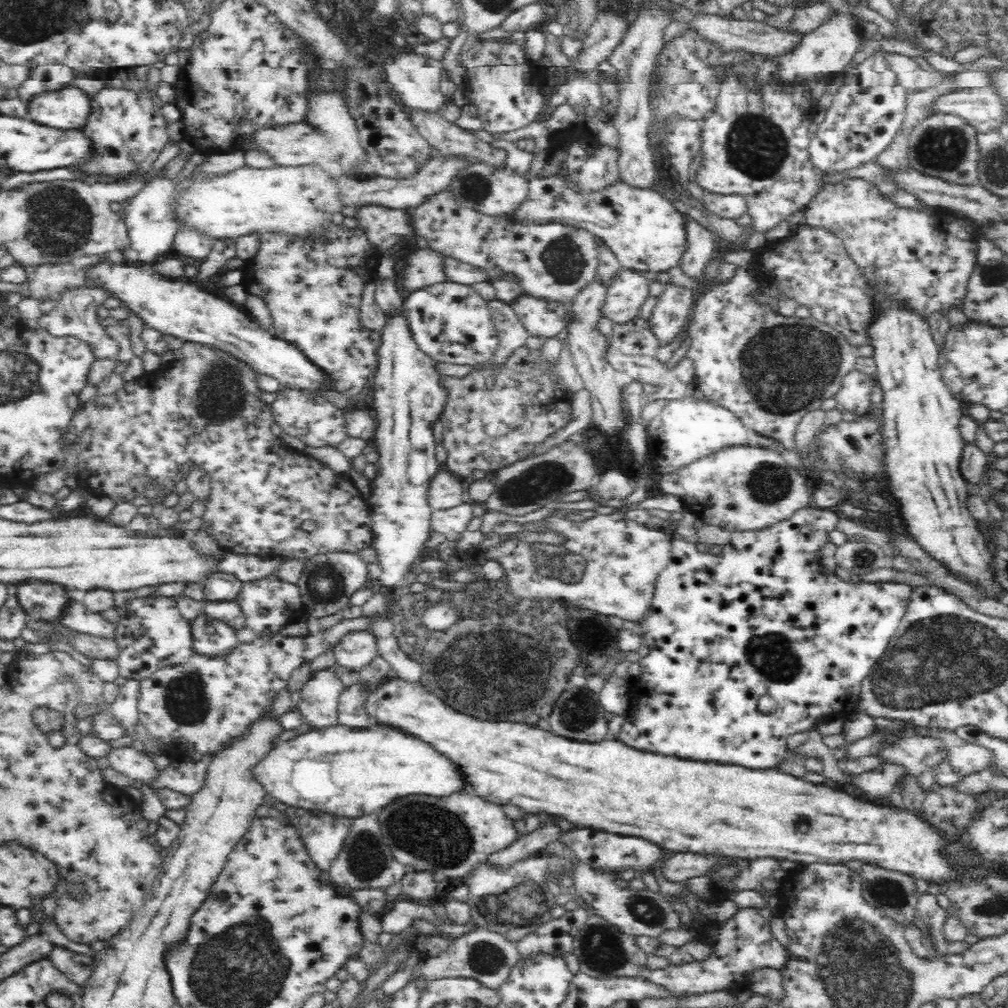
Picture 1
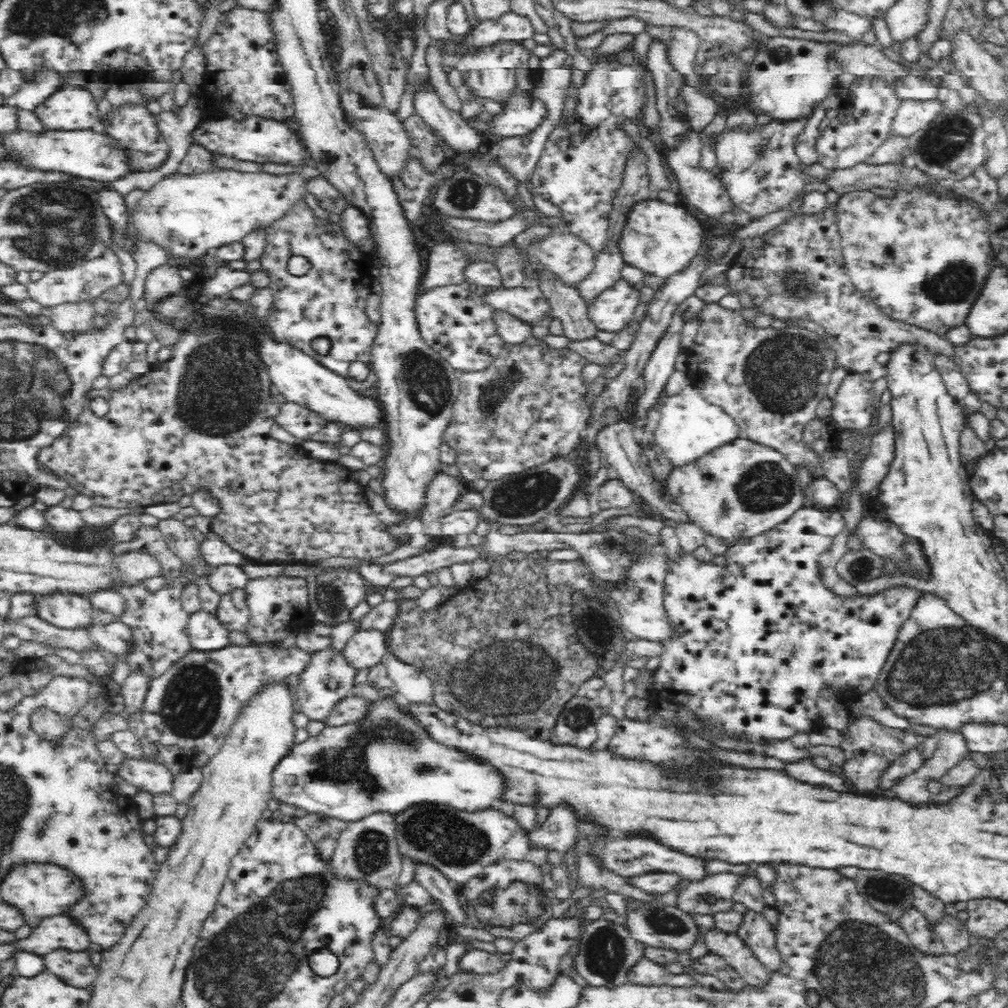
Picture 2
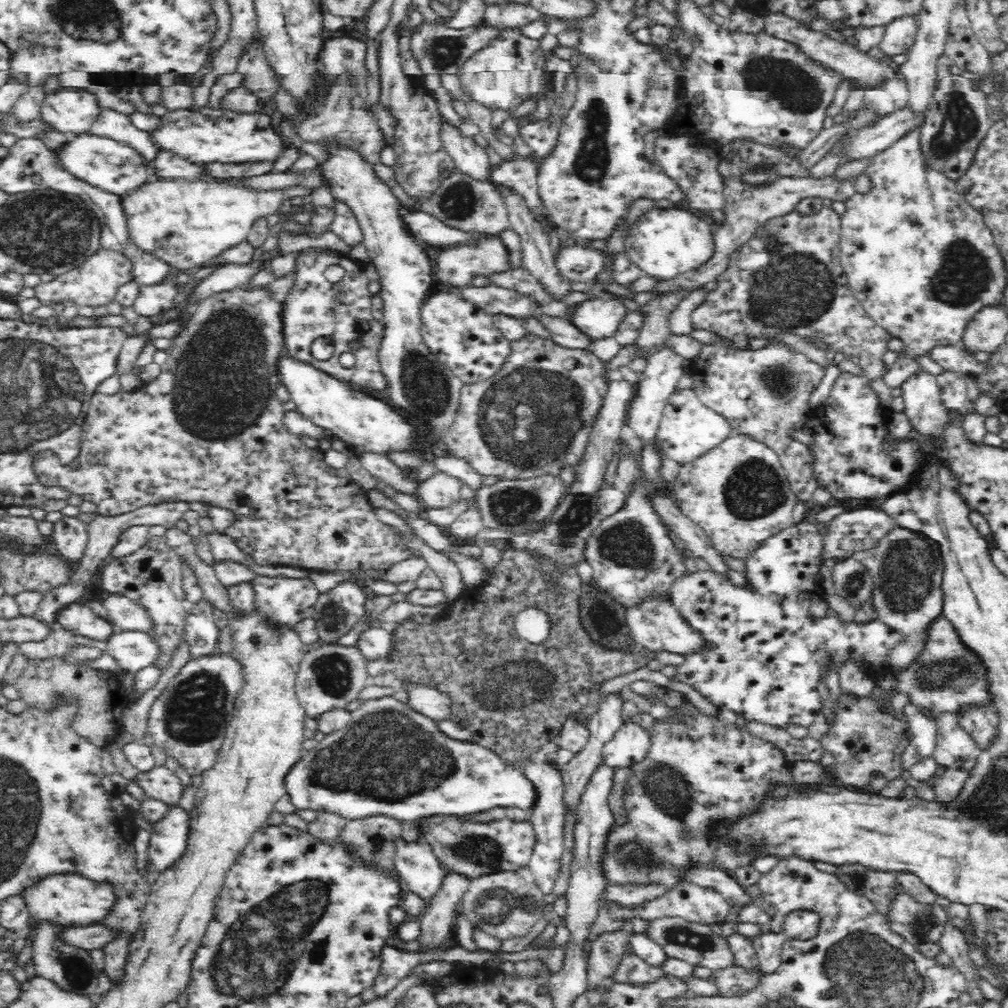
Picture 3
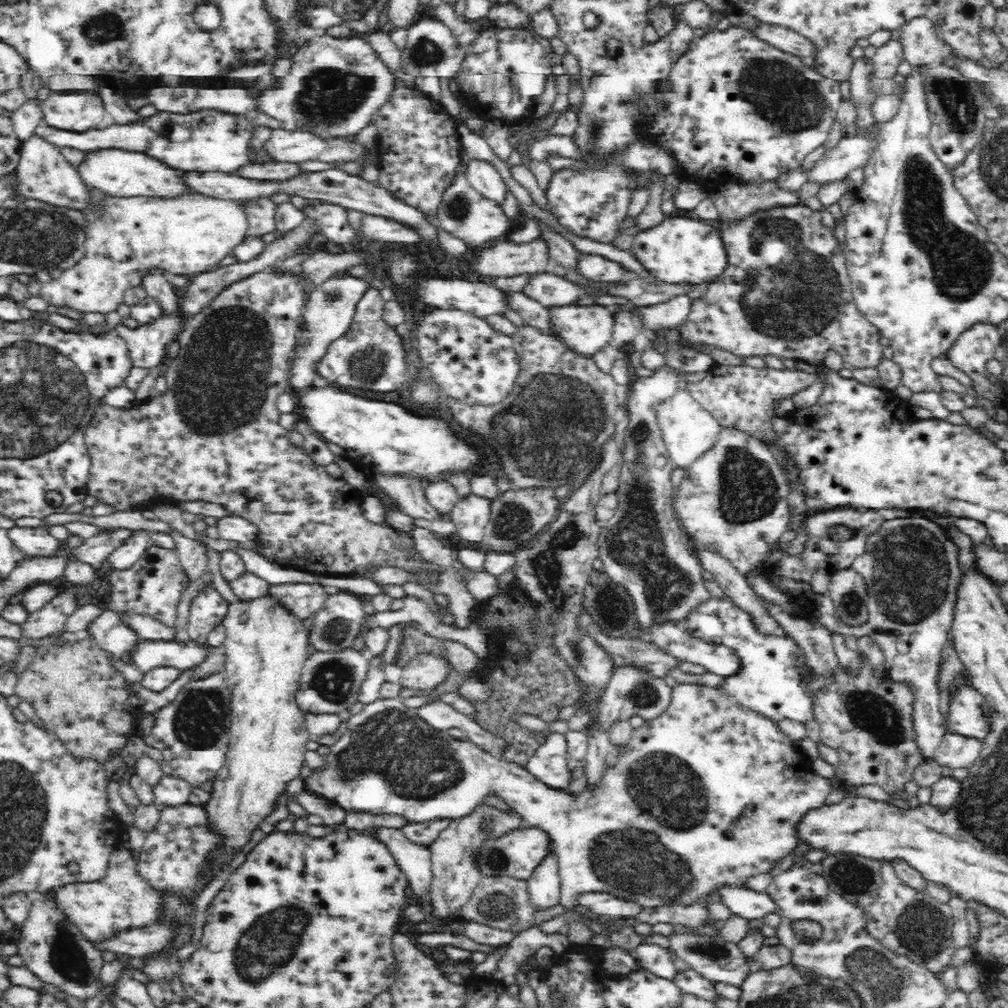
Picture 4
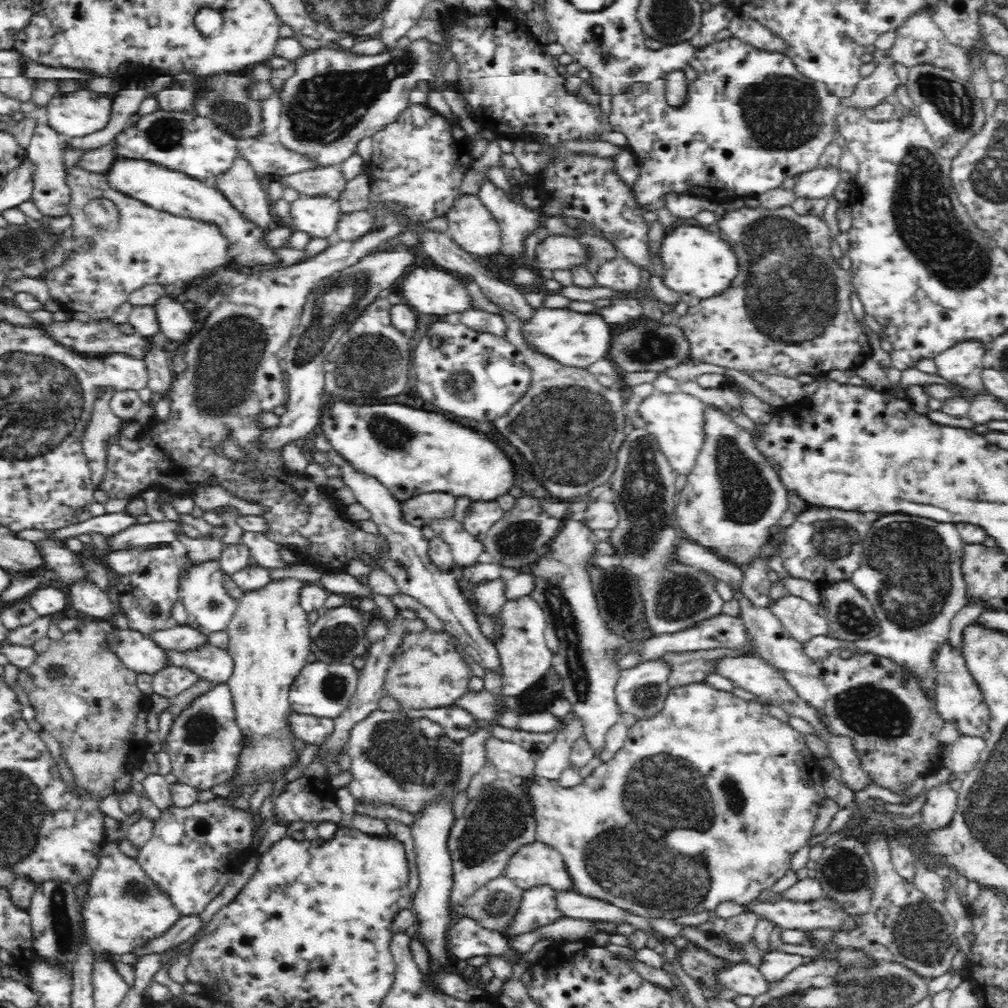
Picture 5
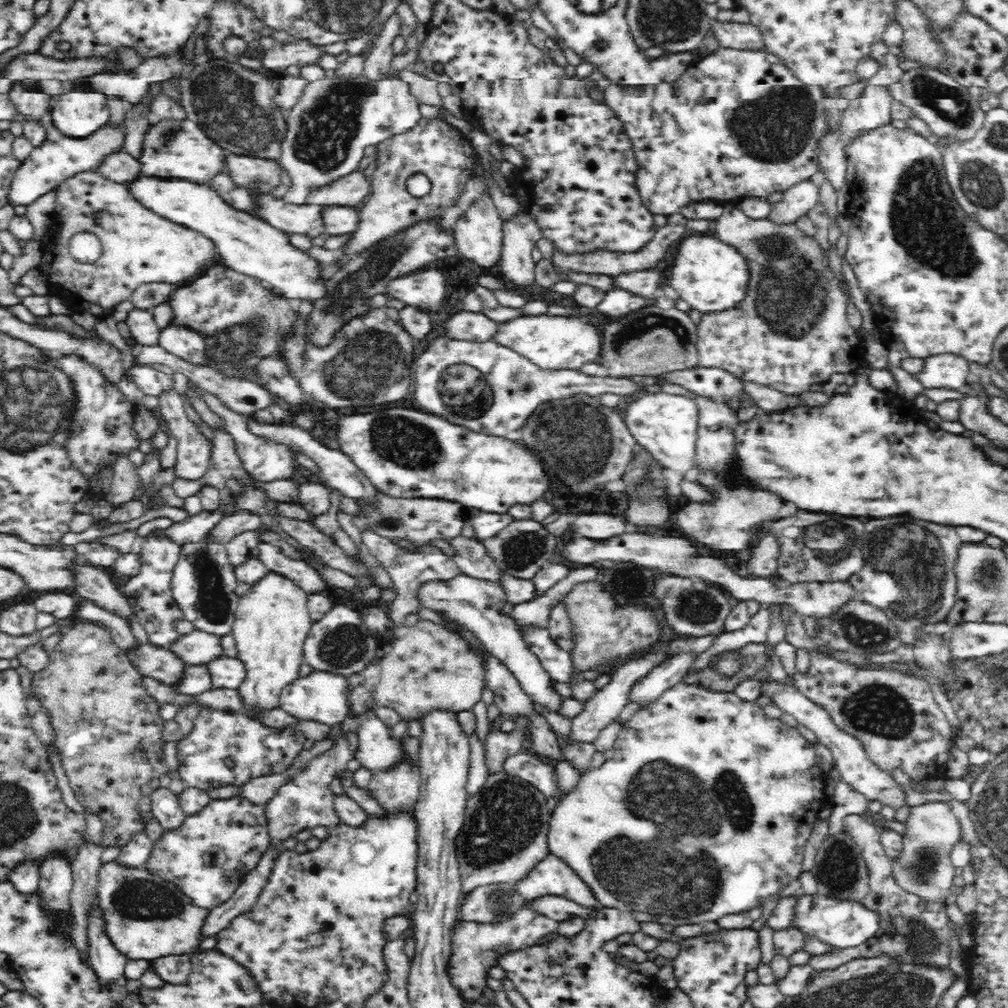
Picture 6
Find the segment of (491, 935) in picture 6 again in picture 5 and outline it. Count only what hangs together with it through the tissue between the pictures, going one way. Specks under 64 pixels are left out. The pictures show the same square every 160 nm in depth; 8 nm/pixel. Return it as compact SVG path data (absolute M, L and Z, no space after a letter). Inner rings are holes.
M546 883L524 889L514 922L502 934L509 939L514 938L516 935L550 924L562 917L556 893L557 890Z

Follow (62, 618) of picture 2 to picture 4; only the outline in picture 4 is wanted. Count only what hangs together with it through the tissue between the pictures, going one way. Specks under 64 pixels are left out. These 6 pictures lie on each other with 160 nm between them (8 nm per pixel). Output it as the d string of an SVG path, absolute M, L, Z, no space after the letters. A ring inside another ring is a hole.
M106 609L98 618L88 624L88 631L92 640L102 649L130 664L127 652L138 640L136 633L126 627L120 619L118 612Z

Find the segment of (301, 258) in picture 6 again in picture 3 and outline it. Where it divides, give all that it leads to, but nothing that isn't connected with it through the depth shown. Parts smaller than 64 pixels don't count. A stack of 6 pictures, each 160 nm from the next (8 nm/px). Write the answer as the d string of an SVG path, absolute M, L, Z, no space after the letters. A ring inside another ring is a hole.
M83 133L76 135L70 142L64 143L53 151L56 164L64 170L104 191L126 195L140 188L141 184L156 178L154 167L150 162L128 144L101 135Z

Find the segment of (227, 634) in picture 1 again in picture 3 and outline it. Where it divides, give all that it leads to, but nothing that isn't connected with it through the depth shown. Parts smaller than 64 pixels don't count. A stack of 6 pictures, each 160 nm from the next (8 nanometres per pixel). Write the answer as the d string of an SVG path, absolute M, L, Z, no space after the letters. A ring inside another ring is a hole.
M203 599L189 609L184 638L189 646L190 657L211 655L217 649L220 636L212 604Z

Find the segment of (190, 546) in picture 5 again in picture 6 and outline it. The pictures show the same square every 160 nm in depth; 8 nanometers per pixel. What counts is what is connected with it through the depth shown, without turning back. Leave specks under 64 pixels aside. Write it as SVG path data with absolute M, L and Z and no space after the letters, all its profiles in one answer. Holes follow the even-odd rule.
M237 510L232 515L226 515L212 530L208 531L204 543L226 545L232 538L244 531L254 531L262 527L262 521L246 511Z

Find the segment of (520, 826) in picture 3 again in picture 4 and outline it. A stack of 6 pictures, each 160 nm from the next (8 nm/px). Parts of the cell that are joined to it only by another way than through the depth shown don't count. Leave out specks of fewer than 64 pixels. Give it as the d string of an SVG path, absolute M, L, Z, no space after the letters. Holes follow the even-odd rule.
M535 826L513 828L497 837L486 837L473 856L474 865L482 876L511 876L517 879L530 878L534 867L549 850L550 837Z

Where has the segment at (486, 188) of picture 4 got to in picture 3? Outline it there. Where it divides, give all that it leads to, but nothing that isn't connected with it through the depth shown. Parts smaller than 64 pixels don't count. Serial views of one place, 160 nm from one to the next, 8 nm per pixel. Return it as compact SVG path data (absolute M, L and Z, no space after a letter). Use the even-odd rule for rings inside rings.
M444 118L440 121L439 134L444 151L454 161L456 170L478 180L489 180L490 161L484 146L480 146L472 136L464 136L458 126Z

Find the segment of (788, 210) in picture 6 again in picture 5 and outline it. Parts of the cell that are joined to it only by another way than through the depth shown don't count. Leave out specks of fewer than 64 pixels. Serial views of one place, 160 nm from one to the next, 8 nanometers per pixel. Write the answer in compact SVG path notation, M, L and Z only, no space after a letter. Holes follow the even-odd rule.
M816 165L812 170L798 174L794 189L796 196L828 198L838 188L840 180L842 176L838 166Z

